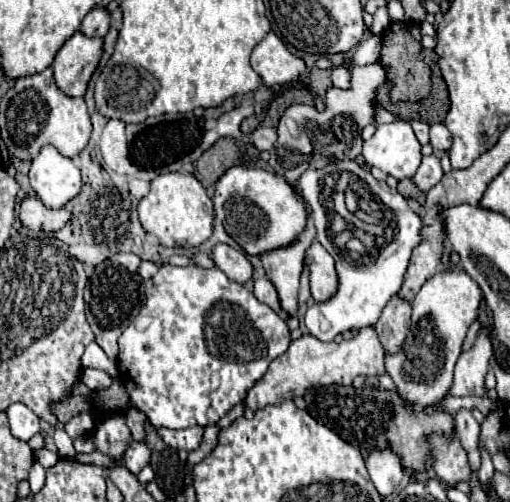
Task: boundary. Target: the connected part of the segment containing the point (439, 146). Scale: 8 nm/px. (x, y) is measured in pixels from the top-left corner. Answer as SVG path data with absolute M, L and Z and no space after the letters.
M438 123L438 125L430 127L430 145L438 153L448 153L450 151L450 147L452 147L452 135L446 129L446 125Z

